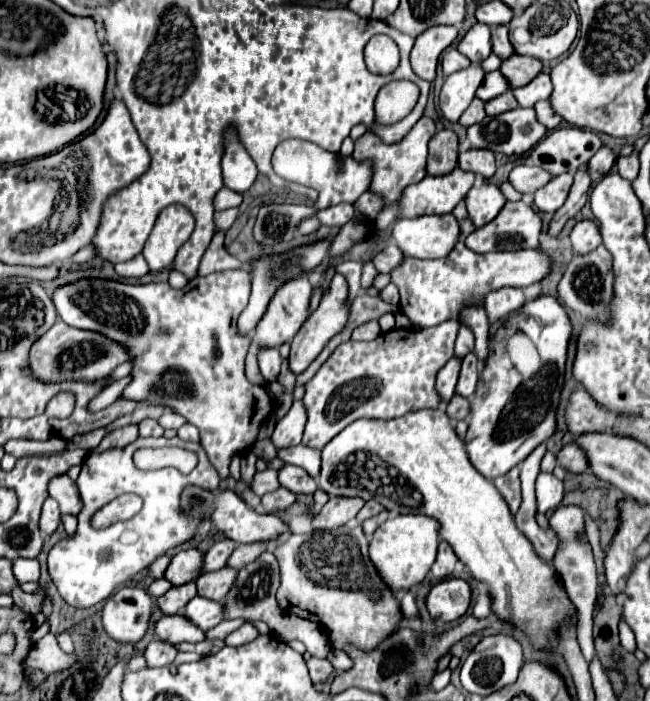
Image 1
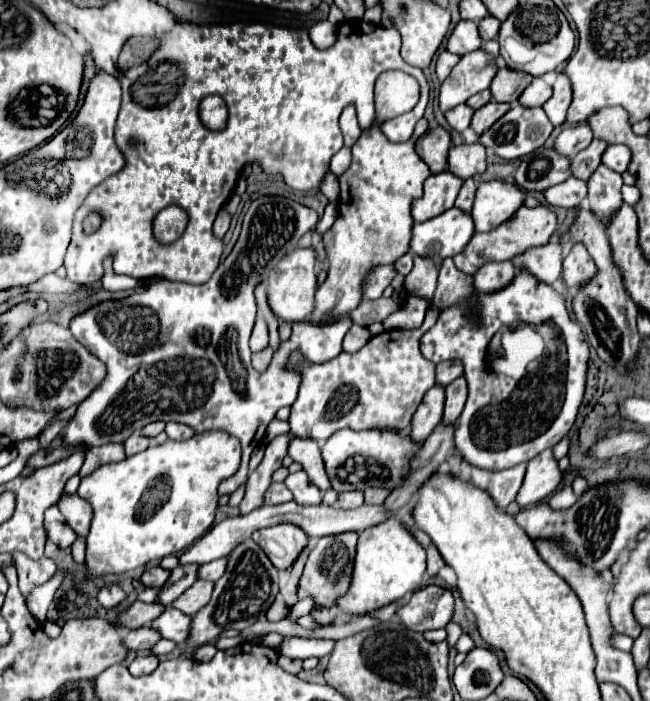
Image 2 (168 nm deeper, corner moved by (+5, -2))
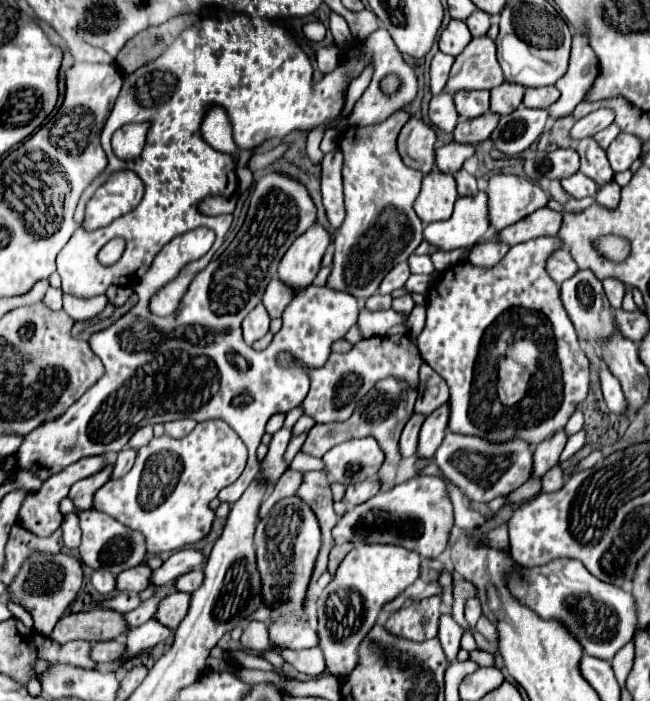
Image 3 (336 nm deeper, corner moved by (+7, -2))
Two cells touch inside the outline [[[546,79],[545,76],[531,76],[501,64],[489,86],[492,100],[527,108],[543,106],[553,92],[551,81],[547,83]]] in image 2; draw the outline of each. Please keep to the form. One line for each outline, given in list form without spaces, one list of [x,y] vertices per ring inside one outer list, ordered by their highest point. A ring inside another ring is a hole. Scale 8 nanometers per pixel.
[[[501,64],[492,79],[491,86],[489,86],[492,100],[509,103],[513,106],[526,87],[531,84],[533,78],[534,76],[524,71],[516,71]]]
[[[534,76],[531,84],[519,96],[516,104],[527,108],[543,106],[543,103],[550,99],[553,92],[551,81],[547,83],[546,79],[545,76]]]

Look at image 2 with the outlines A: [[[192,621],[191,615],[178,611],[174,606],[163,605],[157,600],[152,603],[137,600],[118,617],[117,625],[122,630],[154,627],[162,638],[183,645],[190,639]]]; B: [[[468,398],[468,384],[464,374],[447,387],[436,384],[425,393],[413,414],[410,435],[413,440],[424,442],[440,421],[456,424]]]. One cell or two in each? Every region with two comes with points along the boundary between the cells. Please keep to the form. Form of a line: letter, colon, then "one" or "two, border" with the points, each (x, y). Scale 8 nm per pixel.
A: two, border (167, 606), (158, 616), (150, 626)
B: two, border (445, 387), (443, 404), (441, 420)

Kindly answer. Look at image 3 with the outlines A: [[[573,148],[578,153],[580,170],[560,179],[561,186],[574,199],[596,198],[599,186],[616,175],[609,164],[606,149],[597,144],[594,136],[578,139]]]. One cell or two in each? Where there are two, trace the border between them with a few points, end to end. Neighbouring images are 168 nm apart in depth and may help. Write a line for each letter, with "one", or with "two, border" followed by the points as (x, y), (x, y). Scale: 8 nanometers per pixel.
A: two, border (580, 169), (589, 177), (598, 186)

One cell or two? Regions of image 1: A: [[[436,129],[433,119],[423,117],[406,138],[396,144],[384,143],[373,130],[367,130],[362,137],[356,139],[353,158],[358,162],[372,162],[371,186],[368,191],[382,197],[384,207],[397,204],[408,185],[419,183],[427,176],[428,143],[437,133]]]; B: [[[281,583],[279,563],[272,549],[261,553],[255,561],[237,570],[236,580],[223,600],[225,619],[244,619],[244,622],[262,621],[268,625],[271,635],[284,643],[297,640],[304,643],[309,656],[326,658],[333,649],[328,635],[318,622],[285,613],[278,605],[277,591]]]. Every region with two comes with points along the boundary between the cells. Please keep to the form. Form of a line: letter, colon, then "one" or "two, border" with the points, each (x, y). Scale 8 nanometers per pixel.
A: one
B: one

